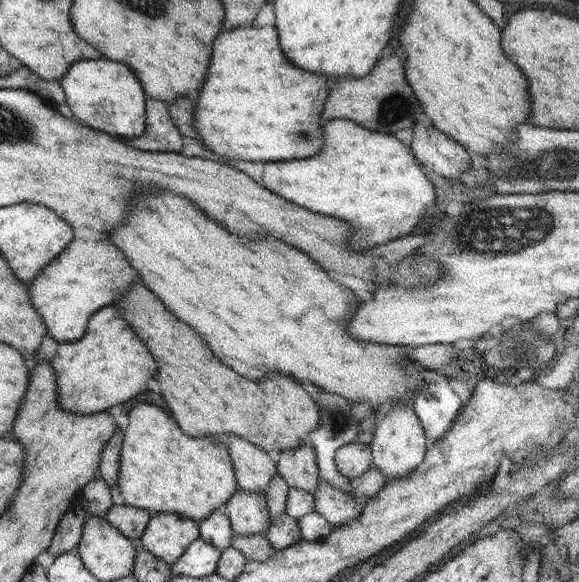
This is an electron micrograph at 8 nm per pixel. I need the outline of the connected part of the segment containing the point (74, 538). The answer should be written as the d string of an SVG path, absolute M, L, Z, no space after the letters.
M79 506L73 508L73 514L65 513L59 519L59 525L57 525L51 546L47 548L47 551L57 557L71 549L77 549L81 542L85 519L88 517L89 514Z

